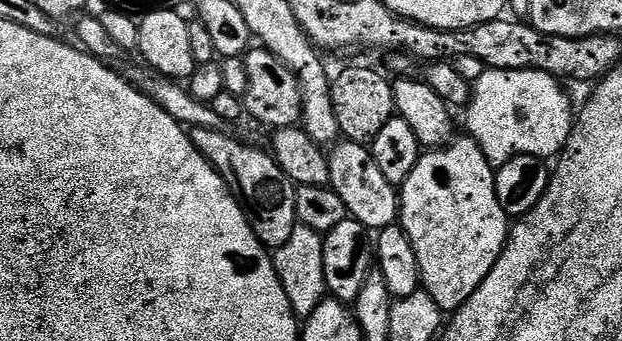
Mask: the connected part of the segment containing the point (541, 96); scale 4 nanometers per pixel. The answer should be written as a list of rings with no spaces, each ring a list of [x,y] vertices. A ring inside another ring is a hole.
[[[487,69],[483,73],[483,77],[479,77],[476,83],[471,87],[471,102],[468,104],[467,112],[469,116],[466,117],[465,123],[469,126],[467,131],[468,138],[474,139],[479,145],[479,149],[483,149],[483,153],[488,157],[490,163],[500,165],[511,161],[517,155],[534,155],[536,159],[543,159],[546,161],[552,160],[554,157],[560,156],[561,152],[565,150],[569,135],[573,132],[575,126],[575,107],[569,104],[569,99],[565,96],[565,91],[561,87],[562,84],[558,82],[554,76],[543,73],[542,71],[495,71]]]

